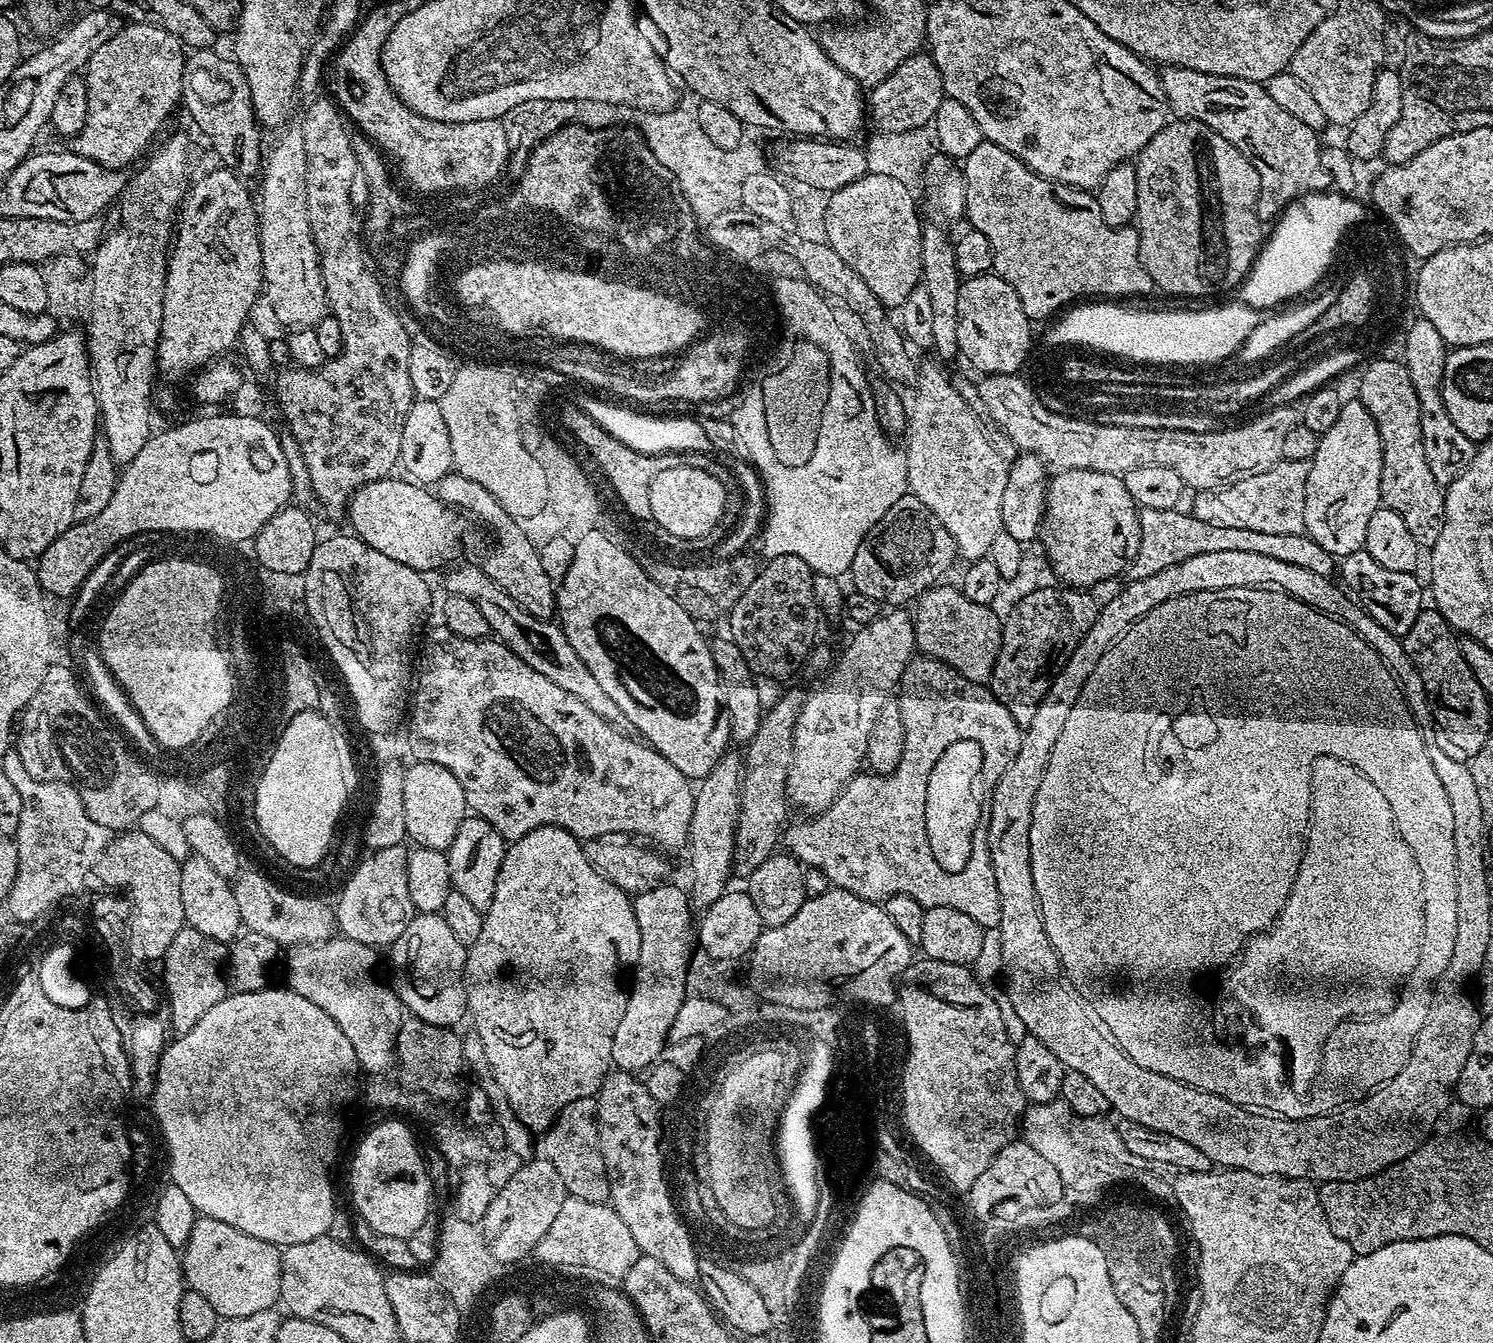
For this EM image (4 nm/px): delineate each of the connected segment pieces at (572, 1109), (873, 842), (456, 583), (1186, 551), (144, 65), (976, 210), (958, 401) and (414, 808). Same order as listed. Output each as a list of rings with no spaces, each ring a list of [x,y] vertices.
[[[583,1096],[570,1102],[556,1115],[556,1121],[543,1133],[543,1155],[558,1170],[568,1196],[577,1196],[586,1202],[605,1203],[609,1199],[608,1172],[597,1135],[597,1101],[592,1096]]]
[[[912,658],[904,668],[904,675],[898,685],[898,703],[900,706],[900,717],[902,718],[902,726],[904,727],[904,749],[902,750],[902,758],[898,762],[898,766],[890,774],[878,776],[875,774],[857,774],[845,784],[835,800],[823,809],[813,820],[804,820],[801,824],[796,824],[793,828],[788,828],[784,832],[784,844],[789,853],[795,856],[801,865],[817,868],[822,872],[828,880],[829,885],[840,888],[844,892],[854,894],[863,900],[871,900],[873,902],[883,902],[887,896],[907,896],[909,892],[916,892],[916,872],[920,872],[920,852],[916,852],[916,836],[920,836],[920,820],[924,817],[924,788],[927,786],[927,776],[934,770],[935,763],[938,762],[940,753],[946,750],[951,743],[962,742],[963,739],[970,739],[976,742],[982,748],[982,758],[984,759],[983,775],[989,776],[992,782],[999,780],[1000,775],[1007,770],[1010,762],[1014,762],[1014,758],[1020,749],[1020,737],[1022,735],[1021,725],[1014,722],[1014,718],[1010,718],[1010,710],[1006,710],[1006,706],[1002,706],[1002,702],[998,702],[998,698],[994,698],[991,687],[976,684],[972,680],[967,680],[960,672],[949,668],[947,664],[943,664],[940,660],[931,658]]]
[[[472,568],[454,569],[448,576],[447,591],[453,596],[461,596],[474,602],[478,610],[482,610],[482,618],[486,618],[489,633],[509,652],[515,654],[522,662],[526,662],[526,666],[538,670],[542,678],[550,678],[554,686],[560,686],[562,690],[566,690],[566,694],[574,694],[578,702],[590,706],[590,710],[594,710],[594,714],[598,714],[604,720],[616,722],[621,719],[620,711],[616,709],[606,690],[598,686],[594,674],[590,674],[582,658],[578,658],[578,654],[564,637],[563,628],[548,620],[539,620],[526,614],[526,610],[517,607],[483,570],[476,569],[475,572]]]
[[[1179,507],[1170,510],[1139,509],[1140,541],[1134,558],[1128,563],[1126,576],[1128,580],[1150,578],[1150,574],[1158,574],[1158,570],[1166,570],[1166,566],[1178,566],[1186,562],[1186,558],[1198,558],[1198,554],[1219,554],[1222,550],[1246,550],[1253,554],[1266,554],[1266,558],[1278,558],[1278,562],[1290,562],[1290,566],[1303,566],[1306,570],[1314,570],[1314,574],[1332,576],[1336,570],[1336,558],[1328,551],[1322,550],[1318,542],[1307,534],[1262,534],[1258,530],[1238,530],[1234,526],[1213,526],[1210,522],[1202,522],[1202,518],[1192,515],[1191,511],[1180,512]]]
[[[132,22],[125,26],[120,33],[110,39],[110,42],[106,42],[98,53],[100,85],[97,88],[95,85],[88,93],[88,121],[84,131],[75,137],[75,151],[97,160],[99,164],[105,164],[108,168],[124,170],[129,167],[127,164],[135,165],[153,147],[152,139],[167,122],[172,107],[179,100],[181,103],[182,93],[185,91],[185,59],[184,44],[174,34],[161,28],[159,23]]]
[[[985,139],[974,146],[968,156],[963,157],[962,171],[964,216],[969,220],[967,223],[990,238],[995,275],[1014,286],[1014,294],[1018,294],[1022,310],[1026,310],[1029,320],[1044,320],[1063,304],[1071,305],[1081,298],[1144,296],[1148,291],[1153,291],[1150,274],[1146,274],[1140,261],[1140,235],[1132,226],[1111,228],[1106,218],[1102,218],[1102,210],[1095,195],[1089,194],[1085,189],[1072,188],[1069,184],[1059,184],[1056,180],[1041,176],[1036,169],[1023,164],[1014,154],[1002,150],[1002,146],[991,144]]]
[[[937,361],[934,362],[921,363],[917,367],[914,384],[914,388],[917,388],[916,398],[906,424],[907,433],[910,434],[908,450],[904,452],[906,484],[911,495],[926,505],[936,520],[949,530],[959,557],[975,562],[989,553],[996,534],[1003,529],[1001,508],[1008,462],[988,438],[980,422],[981,417],[962,401],[962,396],[953,388],[951,377],[945,374]]]
[[[412,762],[409,768],[403,769],[404,785],[404,819],[402,828],[408,831],[413,845],[421,848],[447,849],[457,826],[466,818],[464,791],[458,786],[458,778],[437,764]]]

